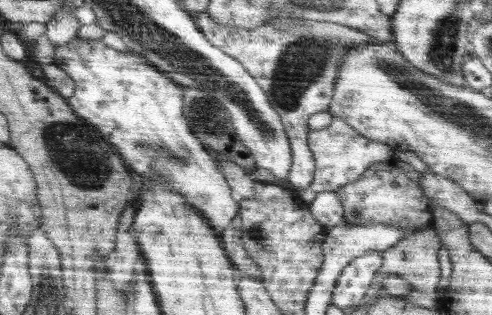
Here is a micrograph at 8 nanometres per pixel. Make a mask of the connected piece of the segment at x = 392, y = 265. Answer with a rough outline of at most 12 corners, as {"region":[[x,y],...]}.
{"region":[[435,222],[385,250],[379,275],[406,278],[416,291],[441,283]]}

